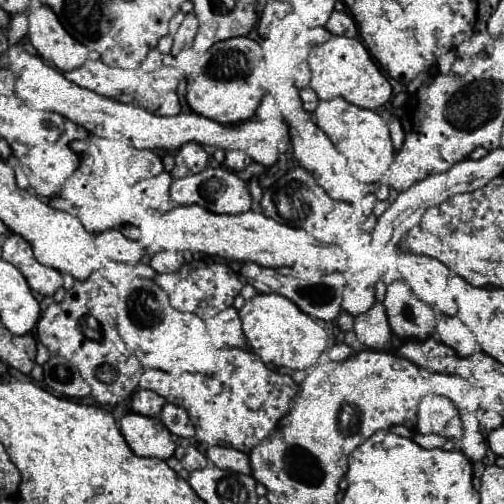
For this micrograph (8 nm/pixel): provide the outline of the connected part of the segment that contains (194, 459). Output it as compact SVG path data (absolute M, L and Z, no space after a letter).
M188 447L188 453L186 453L186 457L182 459L182 465L184 465L186 471L196 471L196 469L200 469L200 467L206 467L206 465L208 465L208 459L206 459L206 455L202 455L198 449Z

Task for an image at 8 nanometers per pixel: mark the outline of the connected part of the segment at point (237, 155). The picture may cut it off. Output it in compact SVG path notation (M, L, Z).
M226 151L224 163L232 171L242 171L250 163L250 159L248 159L248 155L244 155L244 151Z

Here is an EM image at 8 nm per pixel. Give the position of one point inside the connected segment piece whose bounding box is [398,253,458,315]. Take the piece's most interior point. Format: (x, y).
(427, 277)

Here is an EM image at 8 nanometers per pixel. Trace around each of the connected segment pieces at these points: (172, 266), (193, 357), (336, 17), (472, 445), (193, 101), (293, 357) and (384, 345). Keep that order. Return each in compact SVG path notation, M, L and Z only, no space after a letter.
M160 251L160 253L152 255L152 259L150 259L150 267L156 273L174 273L182 267L182 263L184 263L184 257L180 255L180 263L178 263L176 251Z
M132 279L128 285L118 285L120 301L118 311L118 331L126 349L134 353L144 369L160 369L172 375L180 373L204 373L212 375L216 371L214 347L206 323L194 313L182 313L174 309L168 301L164 289L160 289L152 279Z
M334 11L330 15L330 21L326 23L326 29L332 33L332 35L352 35L352 37L358 36L358 29L354 19L344 13L344 11Z
M462 413L462 421L464 421L464 439L460 439L460 451L470 461L482 461L486 453L486 441L484 435L480 433L478 417L472 413Z
M232 37L232 39L224 39L216 45L212 45L204 55L198 57L196 69L186 77L186 101L188 107L198 113L204 115L212 121L218 123L238 123L238 121L246 121L254 115L260 99L266 95L266 89L262 89L254 79L252 73L258 67L258 63L262 61L262 49L260 43L250 39L250 37Z
M258 293L244 303L240 309L240 319L244 325L244 333L248 339L250 349L262 357L264 363L274 363L280 367L308 369L310 365L318 363L320 355L328 349L328 335L316 323L314 317L302 313L290 299L276 295L276 293Z
M376 303L370 311L356 317L354 331L358 339L376 351L390 351L392 349L392 331L386 319L386 309L382 303Z

